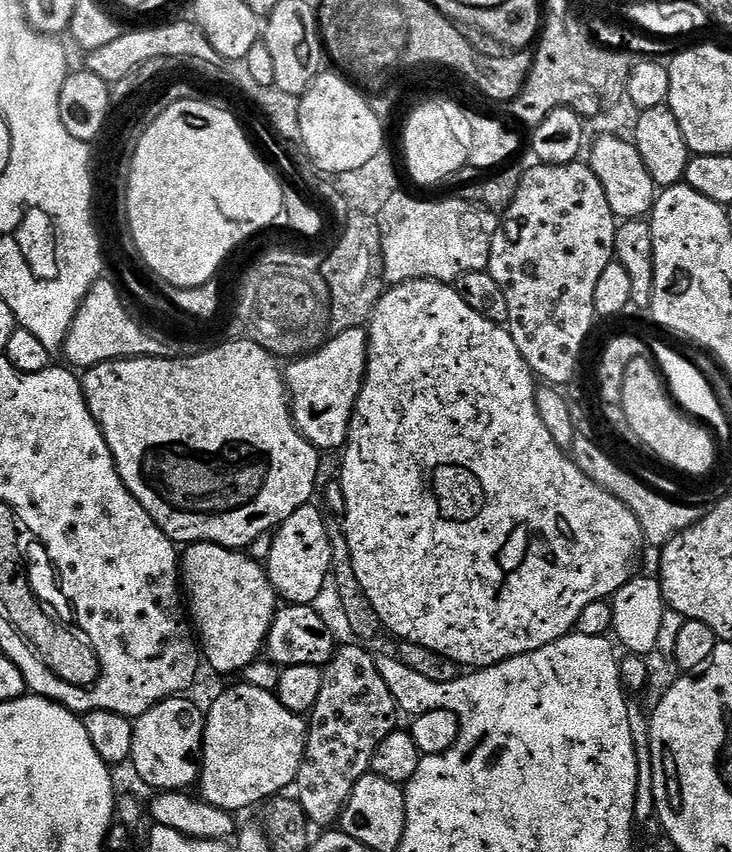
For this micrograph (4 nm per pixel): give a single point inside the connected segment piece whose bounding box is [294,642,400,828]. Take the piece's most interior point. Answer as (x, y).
(355, 712)

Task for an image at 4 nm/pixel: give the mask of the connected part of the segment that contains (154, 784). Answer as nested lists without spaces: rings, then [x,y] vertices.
[[[183,695],[172,696],[156,704],[146,714],[135,717],[134,750],[131,767],[136,767],[140,780],[152,790],[175,792],[188,790],[200,779],[200,751],[204,743],[205,713]]]

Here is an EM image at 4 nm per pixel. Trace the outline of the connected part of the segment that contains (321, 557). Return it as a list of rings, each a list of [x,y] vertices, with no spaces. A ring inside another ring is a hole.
[[[313,506],[294,510],[290,518],[282,521],[275,529],[270,558],[266,562],[268,581],[272,584],[277,597],[288,604],[311,605],[322,589],[326,574],[333,571],[332,540],[328,537],[328,528],[324,525],[325,513]]]

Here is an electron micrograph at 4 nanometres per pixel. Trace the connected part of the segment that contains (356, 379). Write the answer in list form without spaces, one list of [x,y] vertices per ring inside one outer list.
[[[364,328],[346,330],[345,333],[333,335],[316,352],[293,359],[286,368],[286,387],[290,397],[292,418],[296,428],[316,448],[343,449],[348,443],[348,427],[352,421],[352,411],[360,397],[360,387],[364,385],[364,374],[368,371],[368,333]]]

